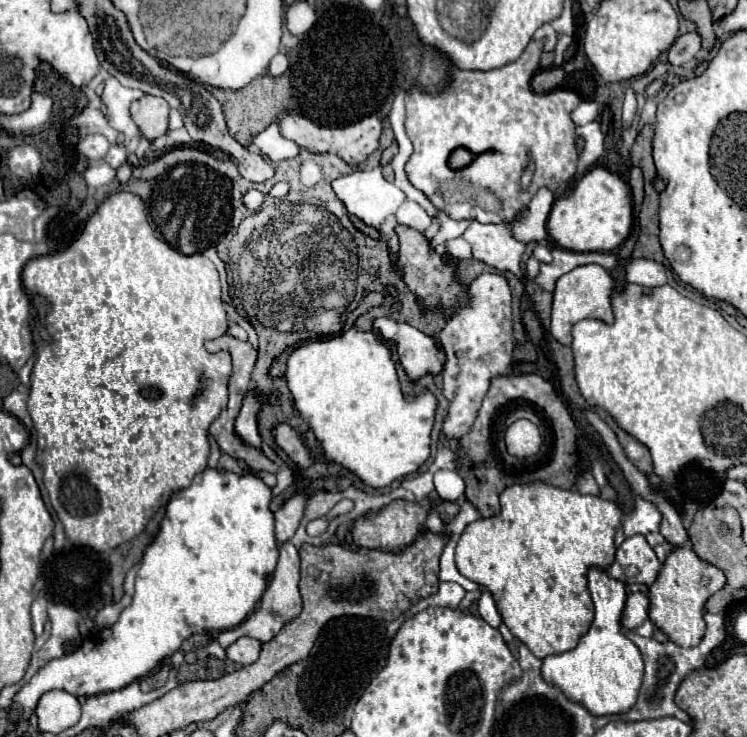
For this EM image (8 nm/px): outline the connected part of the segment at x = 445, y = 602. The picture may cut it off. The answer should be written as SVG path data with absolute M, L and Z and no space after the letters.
M440 583L440 589L438 593L426 597L426 599L420 599L416 605L412 605L410 613L416 615L418 611L426 609L426 607L458 607L458 603L464 599L466 591L458 585L458 583Z

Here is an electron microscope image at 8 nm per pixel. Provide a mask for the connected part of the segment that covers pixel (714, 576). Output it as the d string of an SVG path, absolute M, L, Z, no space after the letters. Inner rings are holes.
M688 545L674 547L668 553L668 557L664 561L664 567L658 573L658 579L648 589L648 597L650 597L648 617L676 645L694 647L694 645L698 645L702 641L702 635L706 631L706 625L704 625L704 619L702 619L704 603L706 603L706 599L710 595L720 591L724 585L726 585L726 575L718 567L698 559L698 555ZM702 575L710 577L708 587L700 587L700 577Z

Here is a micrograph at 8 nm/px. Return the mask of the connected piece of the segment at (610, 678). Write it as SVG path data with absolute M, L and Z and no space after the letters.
M600 567L588 569L588 591L594 601L594 619L588 631L580 637L576 649L550 655L544 659L542 677L548 683L558 685L572 701L582 703L592 715L612 715L628 711L638 697L642 685L644 663L638 647L622 633L620 617L626 601L624 583L610 577Z

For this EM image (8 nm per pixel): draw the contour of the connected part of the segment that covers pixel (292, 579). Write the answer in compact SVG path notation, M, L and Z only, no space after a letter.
M282 543L274 577L270 579L270 585L262 595L262 607L256 613L252 613L250 617L246 617L238 627L222 631L218 635L218 643L234 643L236 639L240 639L244 635L258 639L258 641L270 641L282 629L282 625L288 623L290 619L294 619L302 609L302 601L300 601L300 593L298 593L298 579L300 579L298 549L292 543Z

